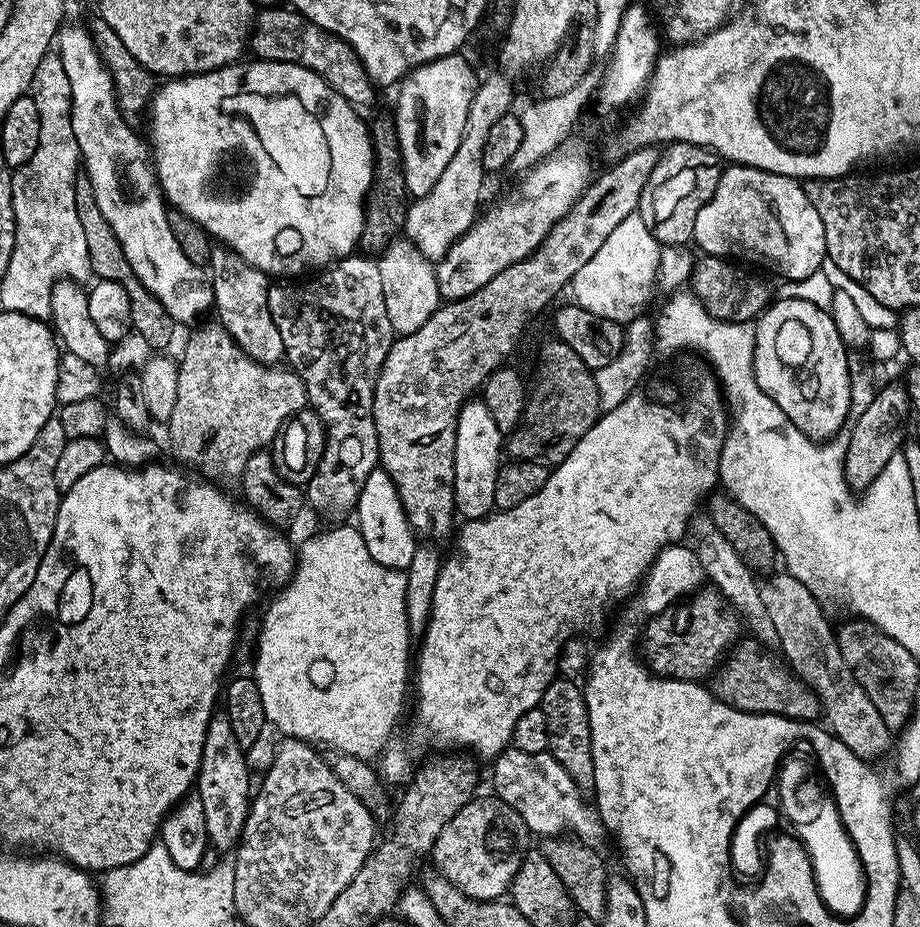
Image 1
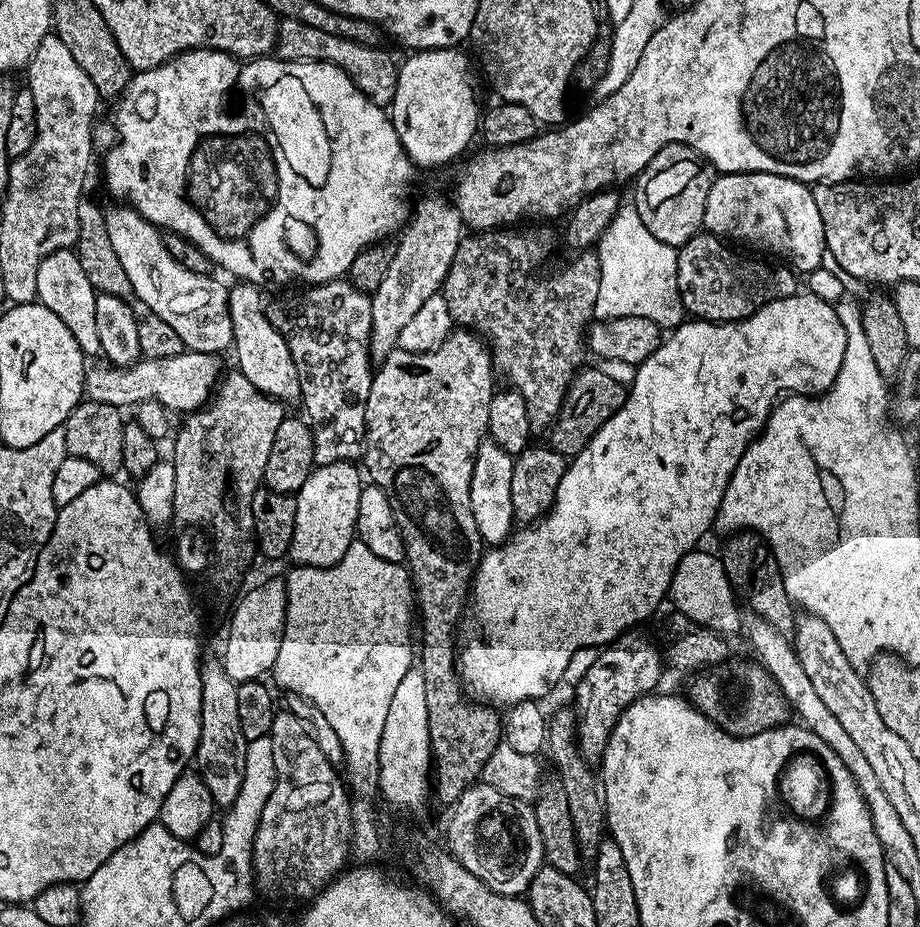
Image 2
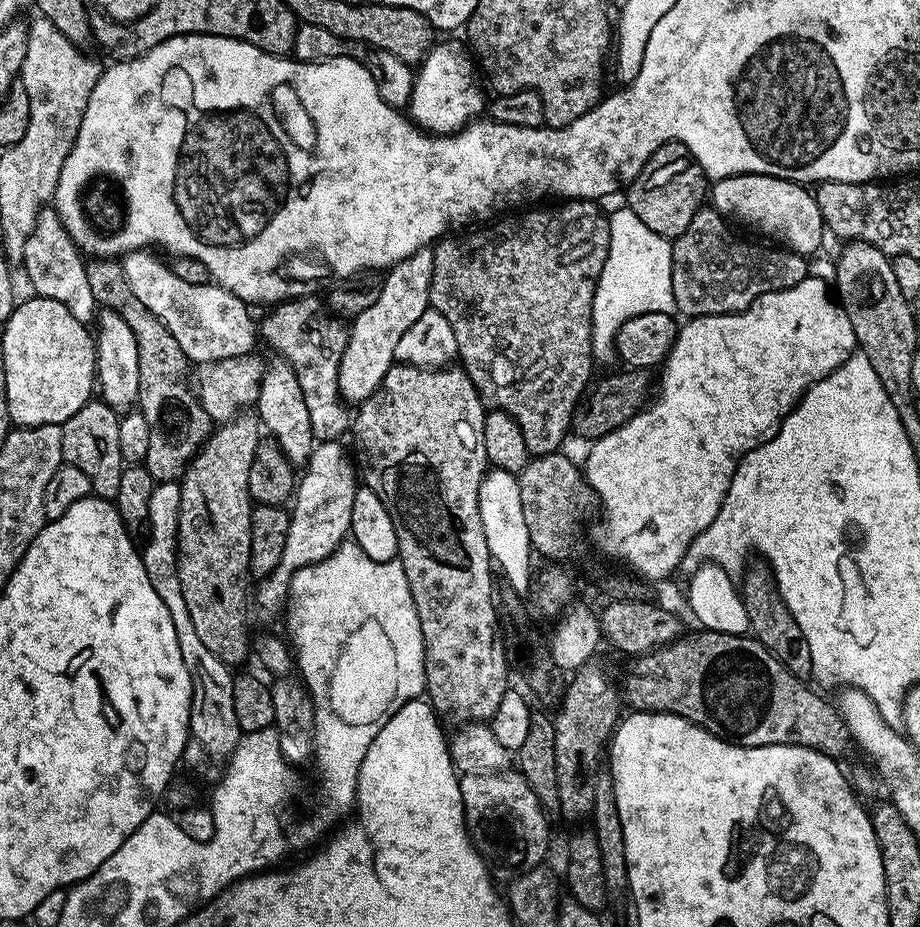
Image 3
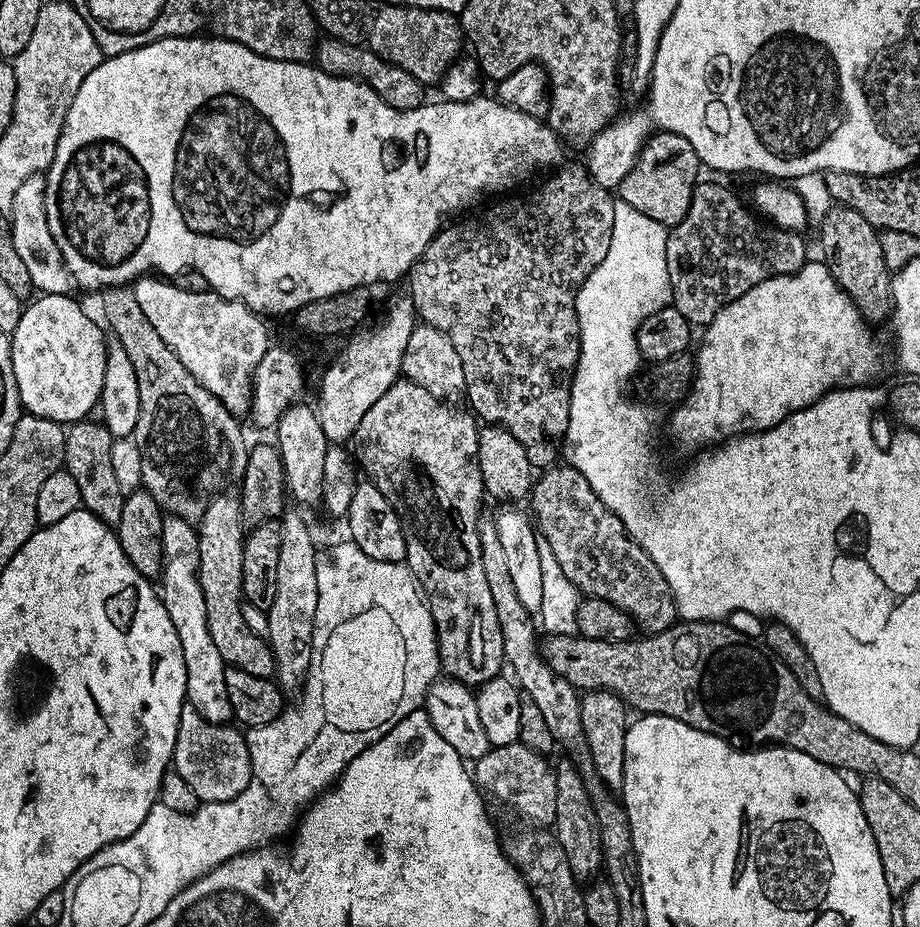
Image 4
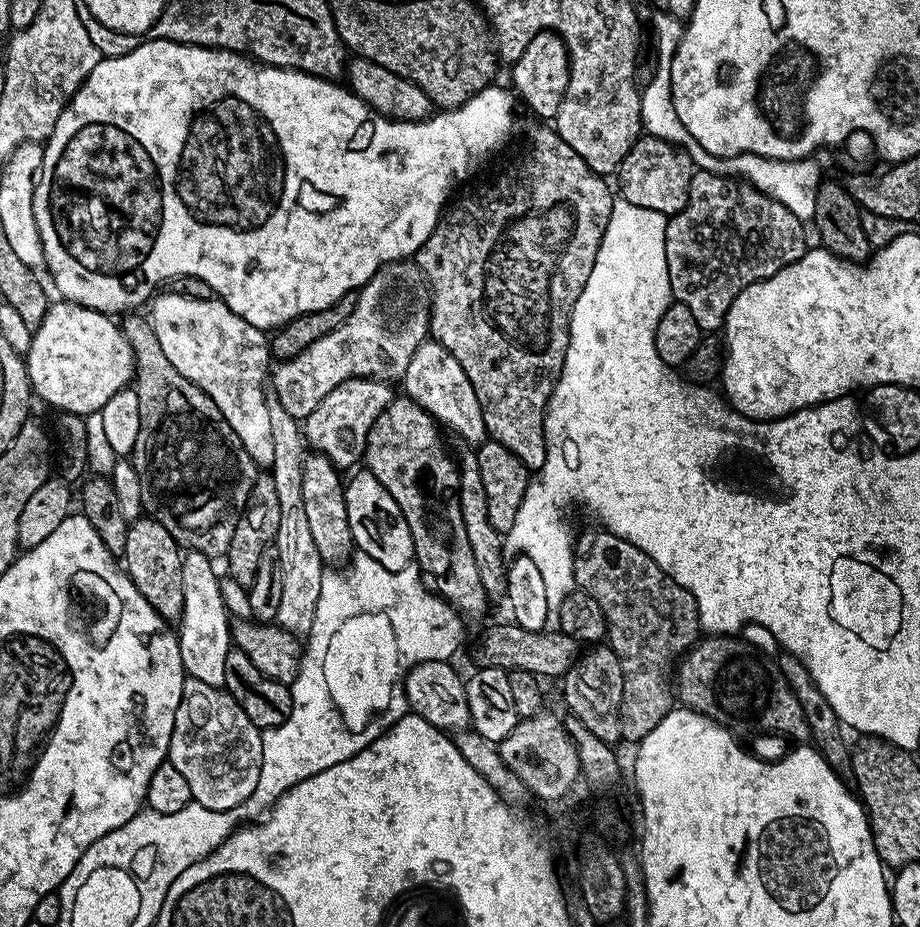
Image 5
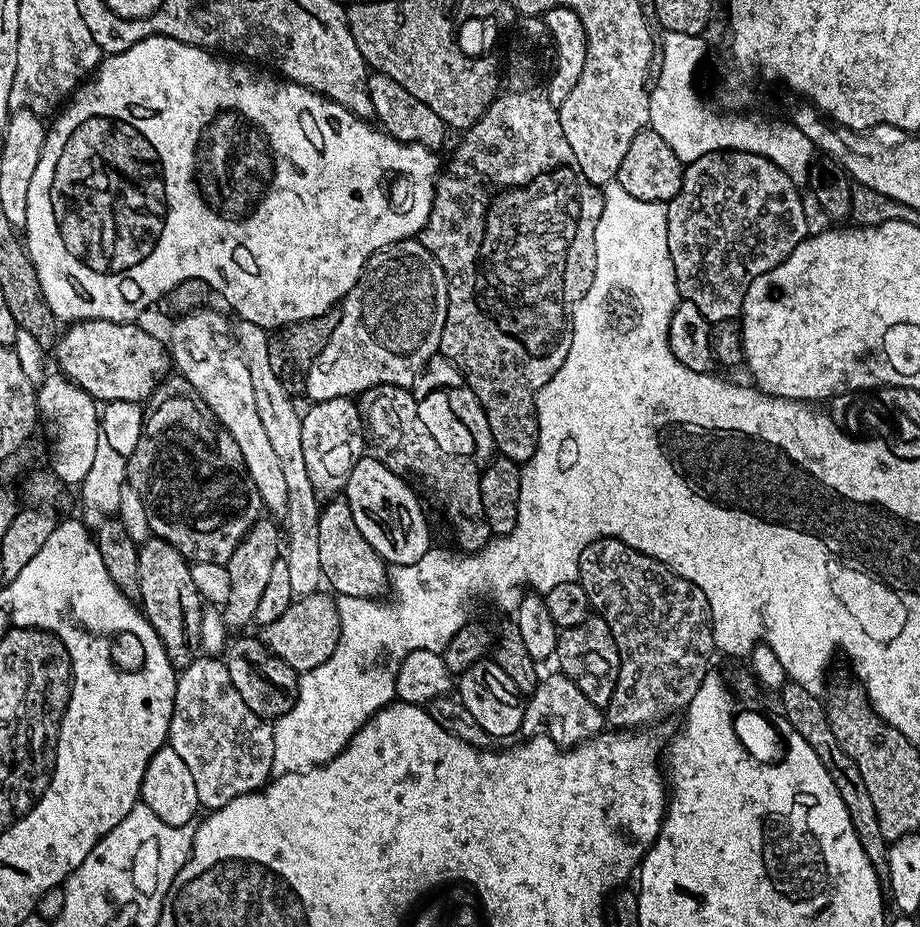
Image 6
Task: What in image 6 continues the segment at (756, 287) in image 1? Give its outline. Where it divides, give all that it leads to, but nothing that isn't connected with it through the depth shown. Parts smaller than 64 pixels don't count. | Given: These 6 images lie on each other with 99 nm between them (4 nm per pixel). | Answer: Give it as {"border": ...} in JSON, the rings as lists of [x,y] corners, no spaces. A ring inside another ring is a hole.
{"border":[[[710,152],[706,156],[697,156],[684,169],[682,186],[678,194],[674,194],[672,200],[667,201],[668,210],[668,245],[670,246],[670,258],[674,262],[674,278],[680,291],[681,300],[694,302],[698,310],[709,322],[718,320],[735,320],[744,311],[744,299],[746,290],[754,278],[758,278],[763,272],[769,272],[774,266],[781,264],[786,257],[798,246],[808,235],[806,228],[806,215],[804,213],[803,195],[798,185],[793,182],[779,166],[766,156],[750,154],[749,152]]]}

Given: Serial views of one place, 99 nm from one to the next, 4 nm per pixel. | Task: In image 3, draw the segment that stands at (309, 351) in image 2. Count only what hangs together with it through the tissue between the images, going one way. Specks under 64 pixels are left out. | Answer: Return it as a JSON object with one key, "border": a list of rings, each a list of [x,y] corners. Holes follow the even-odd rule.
{"border":[[[316,294],[283,300],[265,312],[268,313],[258,320],[259,339],[263,343],[265,340],[276,351],[275,355],[298,374],[298,386],[302,386],[302,398],[306,398],[313,437],[317,441],[339,441],[350,428],[350,408],[338,386],[338,370],[346,350],[349,325],[341,317],[332,315],[325,301]]]}

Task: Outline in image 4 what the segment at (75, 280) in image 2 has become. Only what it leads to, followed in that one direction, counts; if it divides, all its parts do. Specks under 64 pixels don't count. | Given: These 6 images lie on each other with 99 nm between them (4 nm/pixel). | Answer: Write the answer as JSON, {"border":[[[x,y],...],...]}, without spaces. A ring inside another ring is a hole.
{"border":[[[43,175],[26,178],[26,182],[18,186],[10,219],[14,246],[30,274],[33,289],[40,294],[69,295],[73,291],[74,281],[62,258],[62,250],[58,250],[58,242],[54,242],[54,234],[50,234],[50,222],[46,222],[46,179]]]}

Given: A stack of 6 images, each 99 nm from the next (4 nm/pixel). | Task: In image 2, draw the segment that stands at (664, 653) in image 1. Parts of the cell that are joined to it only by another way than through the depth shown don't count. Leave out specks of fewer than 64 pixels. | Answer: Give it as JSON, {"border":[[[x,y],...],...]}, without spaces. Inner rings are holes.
{"border":[[[640,630],[623,632],[615,642],[595,653],[596,661],[590,670],[574,686],[576,692],[576,741],[580,752],[589,762],[600,762],[608,745],[610,734],[618,718],[634,701],[657,691],[656,683],[666,669],[662,652]],[[661,660],[661,661],[660,661]]]}

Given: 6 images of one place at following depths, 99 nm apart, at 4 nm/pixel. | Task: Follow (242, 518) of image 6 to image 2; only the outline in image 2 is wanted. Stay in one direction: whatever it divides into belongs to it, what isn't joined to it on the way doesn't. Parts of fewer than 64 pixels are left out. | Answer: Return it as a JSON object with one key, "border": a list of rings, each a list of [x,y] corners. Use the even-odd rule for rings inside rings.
{"border":[[[82,198],[78,202],[78,238],[74,245],[74,251],[78,262],[82,262],[82,271],[86,278],[90,278],[90,286],[96,288],[99,295],[114,294],[121,296],[134,310],[134,318],[138,322],[138,346],[140,355],[144,358],[170,358],[174,354],[185,351],[182,338],[174,334],[174,326],[166,326],[142,298],[134,295],[134,286],[130,286],[130,277],[126,270],[122,270],[122,261],[118,259],[118,254],[114,251],[114,245],[110,242],[110,234],[106,234],[106,222],[104,221],[105,209],[99,208],[94,201],[89,198]]]}

